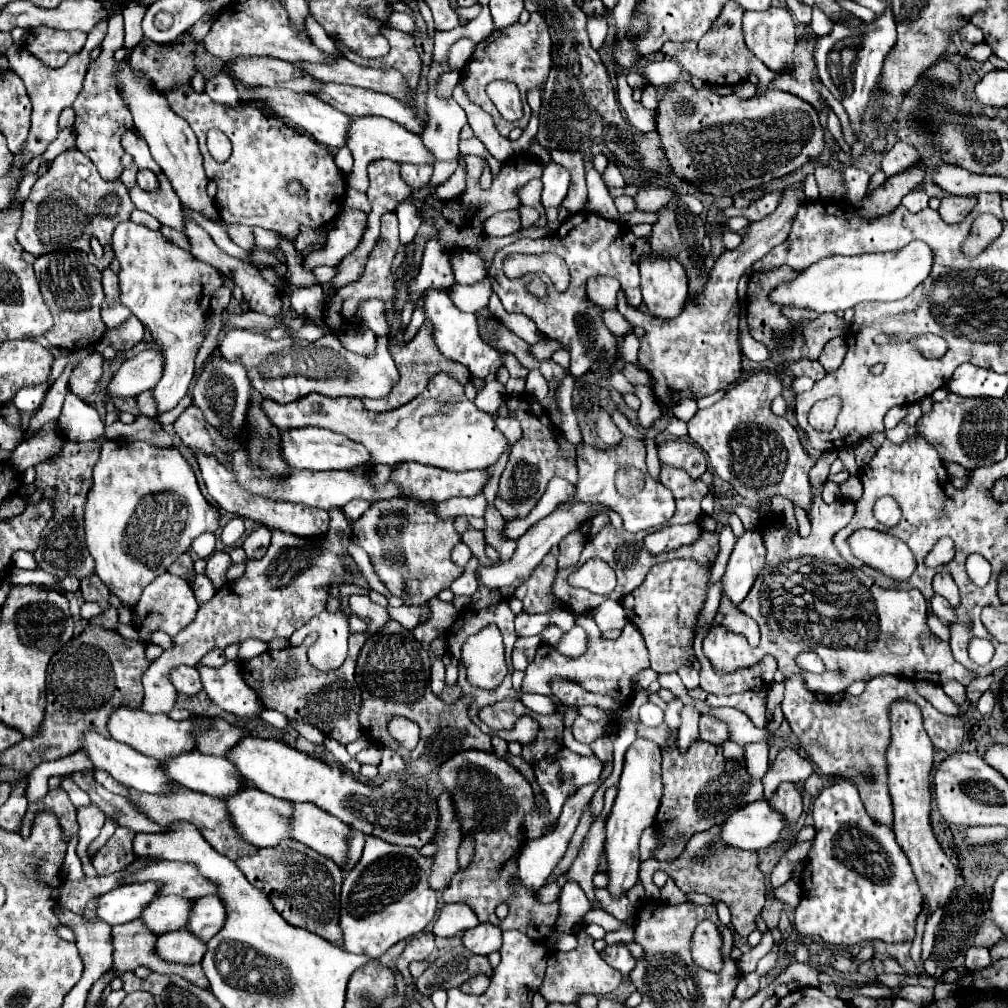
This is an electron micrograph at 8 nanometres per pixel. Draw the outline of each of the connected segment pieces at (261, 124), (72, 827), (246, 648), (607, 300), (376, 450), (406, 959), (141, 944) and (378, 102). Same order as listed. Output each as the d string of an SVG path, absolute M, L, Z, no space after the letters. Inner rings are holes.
M176 86L174 90L166 92L166 98L172 110L190 122L200 142L204 170L218 186L214 202L222 220L246 226L262 226L282 232L294 240L300 226L326 226L342 210L346 178L336 168L334 156L328 152L328 148L314 142L314 138L308 134L278 122L278 118L266 116L260 106L254 106L254 102L244 102L242 110L230 110L212 102L206 94L196 94L190 86ZM210 128L222 130L234 146L232 156L226 162L216 162L206 150L206 132ZM290 180L302 182L308 194L302 198L288 194L286 184Z
M58 788L58 790L50 790L46 794L46 798L42 802L36 802L36 804L30 804L28 812L26 812L26 818L22 822L22 830L20 834L24 838L30 836L30 828L34 824L34 818L38 812L42 810L50 810L58 816L58 822L60 822L60 828L62 828L62 838L64 840L70 840L74 834L78 834L78 820L76 820L76 808L74 804L70 802L68 794L64 788Z
M250 638L250 640L246 640L246 642L240 644L240 656L238 656L238 660L242 660L242 662L244 660L250 660L250 658L254 658L254 656L266 652L266 650L268 650L268 644L266 642L260 642L256 638Z
M596 276L586 282L586 294L588 298L598 304L602 310L614 310L616 298L620 292L620 282L616 278L608 276Z
M436 374L418 398L390 412L368 412L358 398L328 398L322 394L308 394L290 404L276 404L264 398L260 408L278 430L318 426L344 434L370 452L374 466L414 460L450 472L484 470L494 464L508 446L492 416L478 410L474 402L464 396L464 388L446 374Z
M422 932L422 934L414 936L410 940L410 944L406 946L406 950L396 960L398 970L404 974L408 970L408 964L410 962L414 962L414 960L428 960L428 956L432 954L434 948L436 948L434 934Z
M134 920L134 922L126 922L126 924L112 926L112 948L114 948L114 954L112 954L112 968L110 968L110 972L114 976L122 976L128 970L134 970L138 966L146 966L152 972L178 974L178 976L190 980L192 984L196 984L200 988L208 988L206 976L202 974L202 966L200 964L194 964L194 966L178 966L178 964L172 964L172 962L162 962L162 958L158 958L154 954L154 938L156 936L150 934L150 930L146 930L146 926L142 926L142 920Z
M320 82L320 88L314 90L314 96L348 116L384 116L416 134L422 132L422 120L418 114L388 94L338 82Z

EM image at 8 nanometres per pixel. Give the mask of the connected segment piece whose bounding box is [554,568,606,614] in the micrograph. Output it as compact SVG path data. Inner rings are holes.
M566 568L566 570L558 570L558 578L554 580L554 594L572 610L586 614L592 608L596 608L600 602L606 600L606 596L596 596L584 588L574 588L568 584L568 576L574 572L574 568Z

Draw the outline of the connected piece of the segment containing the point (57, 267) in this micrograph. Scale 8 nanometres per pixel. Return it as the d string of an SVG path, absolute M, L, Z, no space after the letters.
M50 252L42 254L34 262L36 278L40 282L42 296L54 314L54 330L46 334L52 346L66 348L70 352L88 348L86 344L96 344L104 336L104 322L100 318L100 304L104 300L102 274L96 266L88 262L84 252Z

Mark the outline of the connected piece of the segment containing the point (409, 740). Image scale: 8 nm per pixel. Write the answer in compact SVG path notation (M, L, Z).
M400 716L392 717L388 722L387 729L390 734L396 738L396 742L406 748L406 750L414 750L418 744L418 736L420 736L420 728L416 722L410 722L408 718L400 718Z

